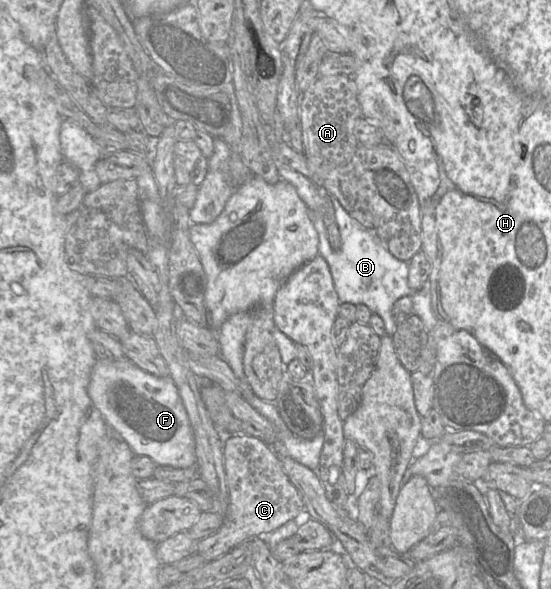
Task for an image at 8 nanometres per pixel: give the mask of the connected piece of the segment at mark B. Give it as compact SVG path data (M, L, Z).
M275 164L281 179L295 187L299 197L310 210L310 216L319 238L319 255L329 266L339 303L366 305L372 313L377 314L383 320L386 334L393 337L398 324L392 314L392 306L401 297L408 296L412 300L413 314L421 319L426 332L430 333L438 324L438 319L432 310L429 279L420 290L411 289L408 286L409 262L394 257L377 234L352 218L335 197L331 197L331 201L342 239L342 247L338 251L333 250L329 244L327 229L323 221L323 198L328 194L289 165Z

